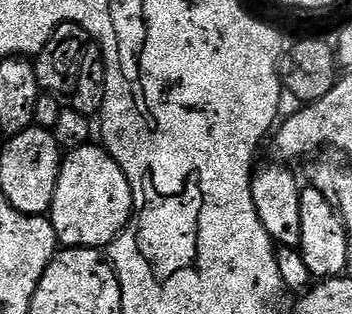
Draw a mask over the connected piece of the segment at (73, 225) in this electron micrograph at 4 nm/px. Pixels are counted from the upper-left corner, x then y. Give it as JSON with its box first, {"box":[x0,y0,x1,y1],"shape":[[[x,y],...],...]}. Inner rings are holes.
{"box":[51,145,133,249],"shape":[[[101,145],[80,147],[62,158],[51,222],[58,244],[105,249],[125,230],[133,209],[133,190],[119,165]]]}

